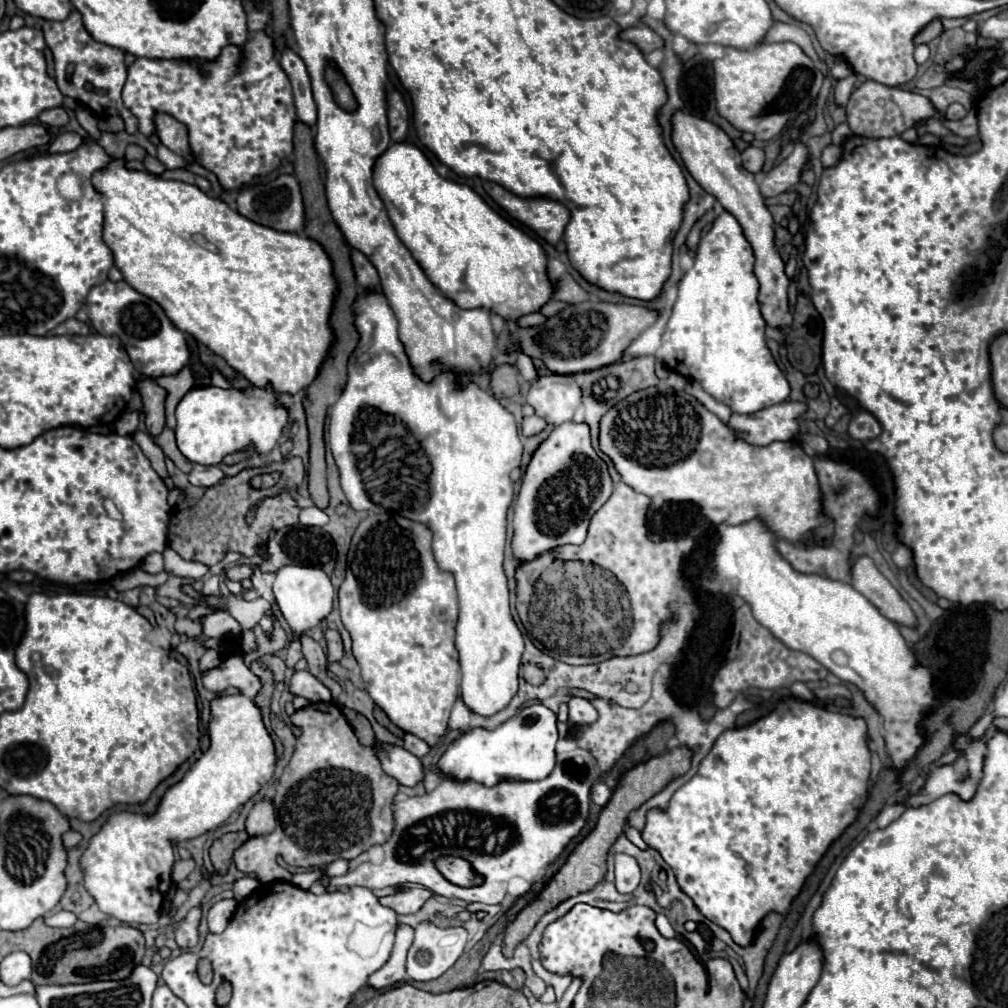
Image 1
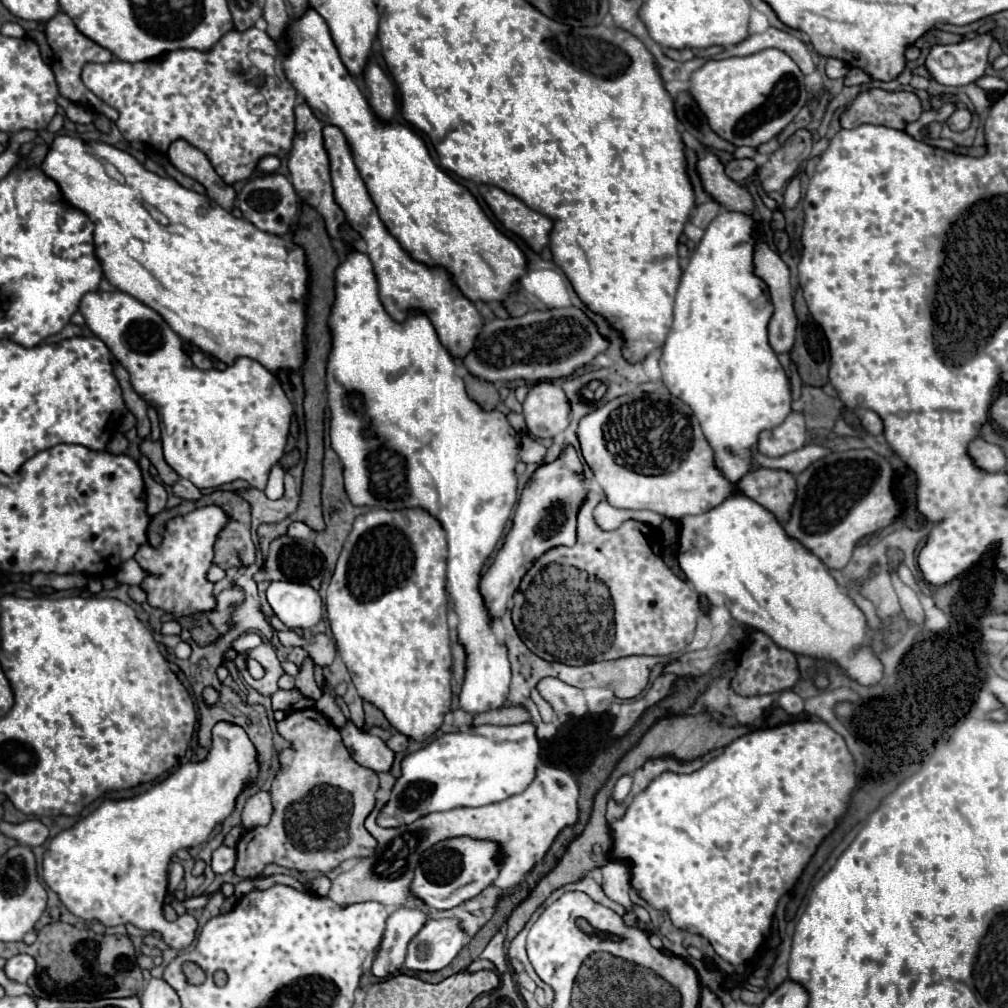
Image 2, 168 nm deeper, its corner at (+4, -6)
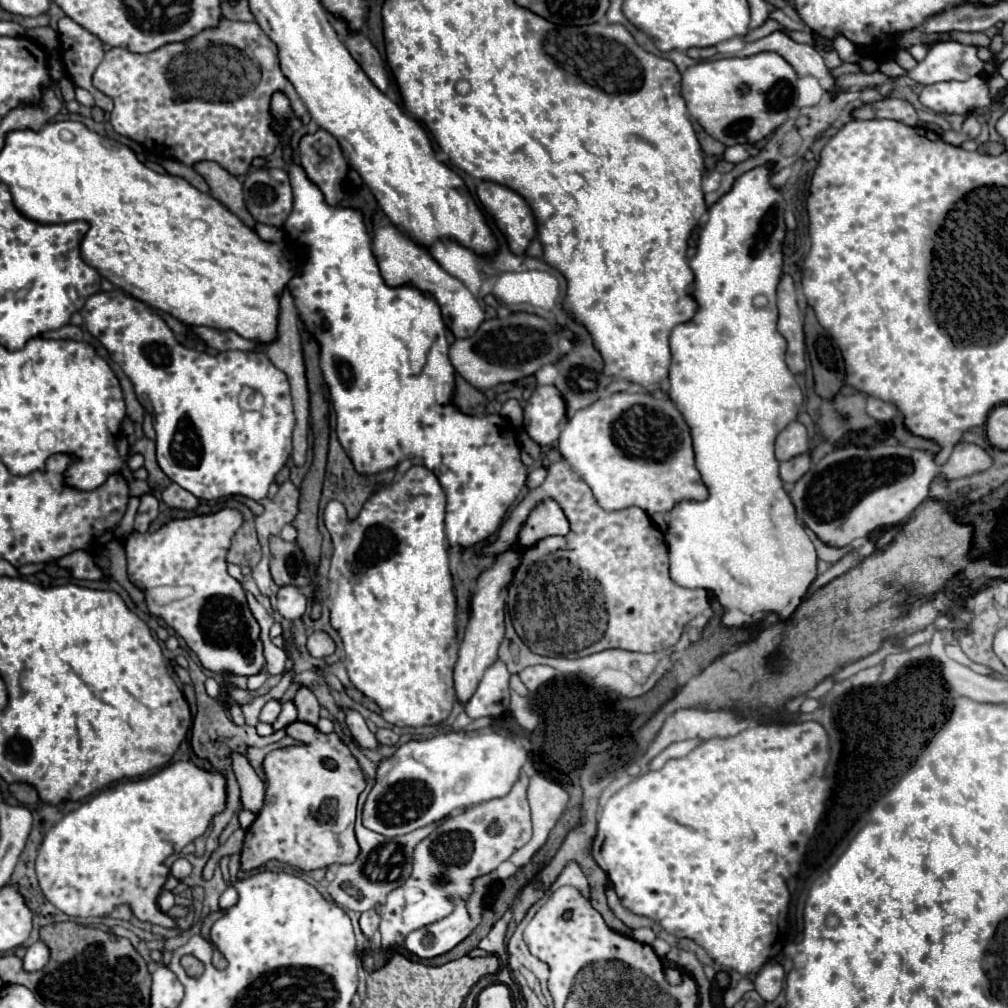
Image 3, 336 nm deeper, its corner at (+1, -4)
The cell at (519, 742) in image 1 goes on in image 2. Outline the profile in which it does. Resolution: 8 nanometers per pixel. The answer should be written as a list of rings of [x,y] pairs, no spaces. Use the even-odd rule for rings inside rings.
[[[525,722],[517,726],[471,726],[461,732],[451,732],[435,738],[425,748],[407,754],[401,760],[401,776],[391,788],[389,802],[381,808],[377,824],[381,828],[397,828],[413,824],[431,812],[451,810],[459,806],[485,806],[501,802],[513,794],[523,792],[535,778],[535,766],[539,762],[539,742],[535,736],[535,726]]]

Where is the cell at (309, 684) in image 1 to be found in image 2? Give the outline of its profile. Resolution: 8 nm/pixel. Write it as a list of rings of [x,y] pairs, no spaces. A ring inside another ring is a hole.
[[[293,688],[293,690],[277,690],[271,696],[271,706],[273,706],[273,710],[285,710],[285,706],[293,706],[295,710],[303,710],[303,708],[313,706],[313,702],[303,698],[301,692]]]

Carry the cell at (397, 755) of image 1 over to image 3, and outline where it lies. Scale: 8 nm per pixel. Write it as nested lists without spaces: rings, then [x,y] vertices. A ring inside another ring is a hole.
[[[344,710],[344,712],[346,712],[346,726],[348,726],[352,738],[356,740],[356,744],[366,750],[376,750],[380,744],[378,744],[376,736],[370,732],[370,728],[366,726],[364,718],[354,710]]]

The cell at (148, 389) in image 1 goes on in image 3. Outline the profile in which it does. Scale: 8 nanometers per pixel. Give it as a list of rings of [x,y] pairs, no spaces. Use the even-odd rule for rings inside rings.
[[[108,358],[108,364],[110,364],[112,370],[116,372],[116,376],[118,376],[118,380],[120,380],[120,386],[122,386],[122,390],[124,390],[124,400],[126,400],[126,410],[128,410],[130,420],[142,424],[142,420],[144,420],[144,408],[142,408],[142,404],[138,402],[138,398],[136,398],[136,394],[134,394],[132,382],[128,380],[128,376],[124,376],[124,372],[120,370],[120,366],[114,364],[110,358]]]

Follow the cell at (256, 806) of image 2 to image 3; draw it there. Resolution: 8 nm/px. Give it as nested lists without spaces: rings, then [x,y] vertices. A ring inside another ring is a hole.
[[[234,754],[232,760],[234,760],[234,772],[236,772],[236,778],[240,784],[240,792],[242,792],[242,796],[240,796],[242,808],[250,810],[252,814],[258,814],[264,806],[266,784],[258,778],[258,774],[254,772],[254,768],[250,766],[250,762],[244,756]]]

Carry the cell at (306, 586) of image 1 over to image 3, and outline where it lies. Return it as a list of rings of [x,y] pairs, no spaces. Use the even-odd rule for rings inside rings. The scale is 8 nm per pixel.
[[[282,586],[278,590],[278,612],[286,618],[286,620],[298,620],[304,616],[308,608],[308,598],[304,596],[304,592],[296,586]]]

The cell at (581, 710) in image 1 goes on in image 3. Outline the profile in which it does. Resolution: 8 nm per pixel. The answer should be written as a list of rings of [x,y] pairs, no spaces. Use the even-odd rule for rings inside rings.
[[[532,666],[532,668],[524,668],[524,672],[520,672],[520,680],[528,686],[530,692],[538,690],[542,684],[550,682],[552,678],[556,678],[556,670],[550,666]]]

